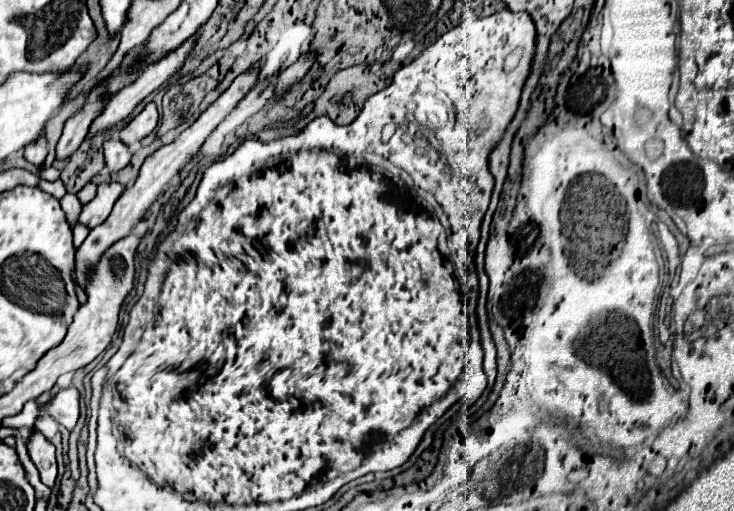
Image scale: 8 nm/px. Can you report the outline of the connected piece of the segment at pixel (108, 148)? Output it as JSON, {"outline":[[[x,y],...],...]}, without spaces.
{"outline":[[[110,138],[104,142],[104,164],[112,174],[122,170],[130,162],[130,158],[130,150],[118,138]]]}

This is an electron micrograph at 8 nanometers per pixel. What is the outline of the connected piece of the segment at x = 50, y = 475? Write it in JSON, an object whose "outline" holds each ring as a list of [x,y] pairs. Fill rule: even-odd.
{"outline":[[[30,430],[30,436],[26,440],[26,448],[28,448],[28,456],[34,462],[34,466],[40,472],[40,480],[52,488],[54,480],[56,480],[56,456],[54,456],[54,446],[38,432],[38,430]]]}

